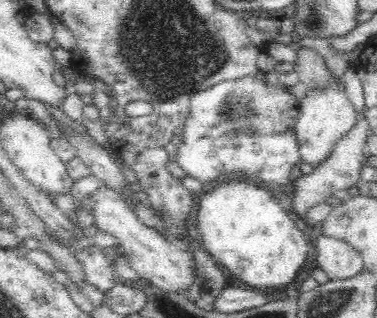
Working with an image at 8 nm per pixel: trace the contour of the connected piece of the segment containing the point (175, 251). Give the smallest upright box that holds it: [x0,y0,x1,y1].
[90,181,197,295]

